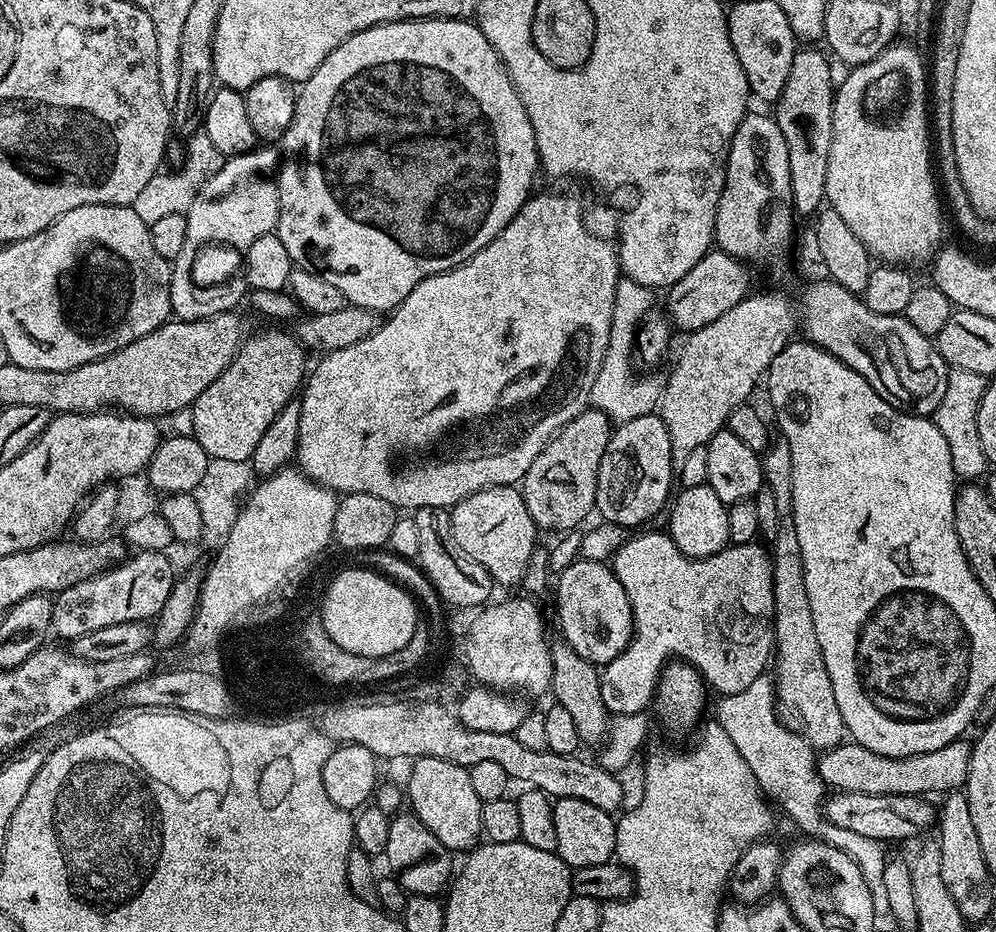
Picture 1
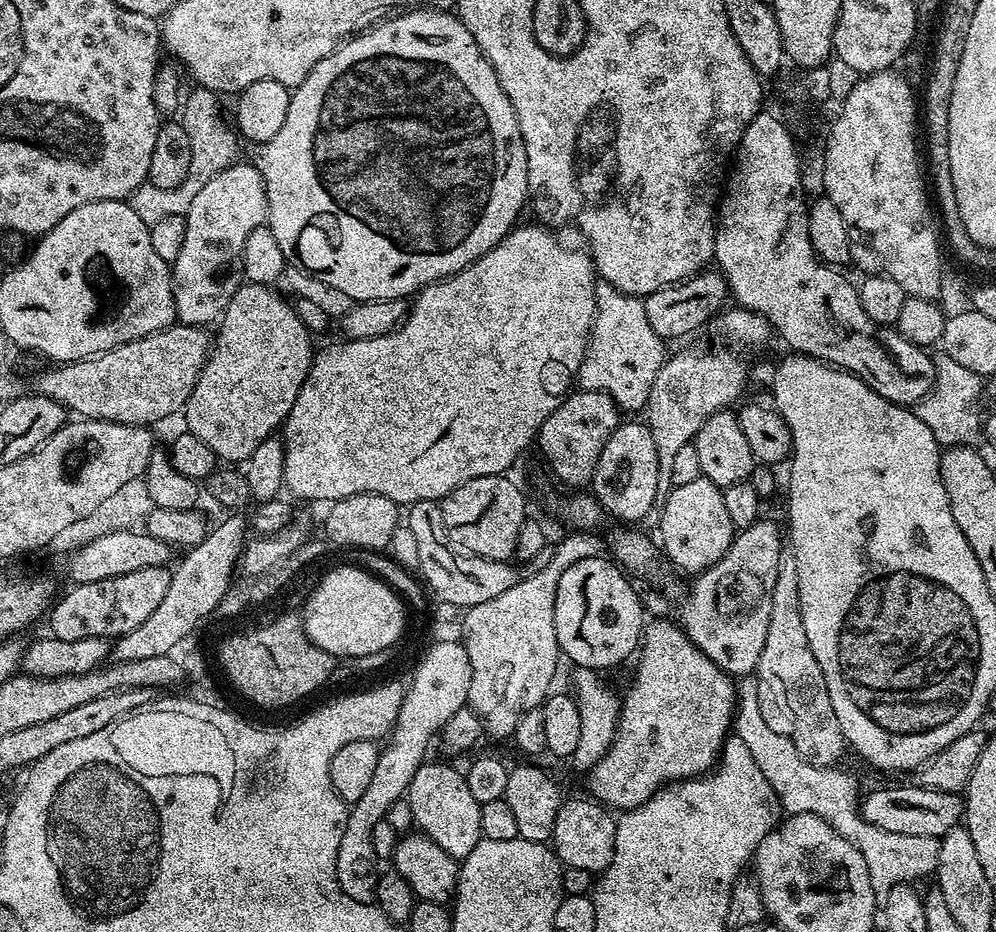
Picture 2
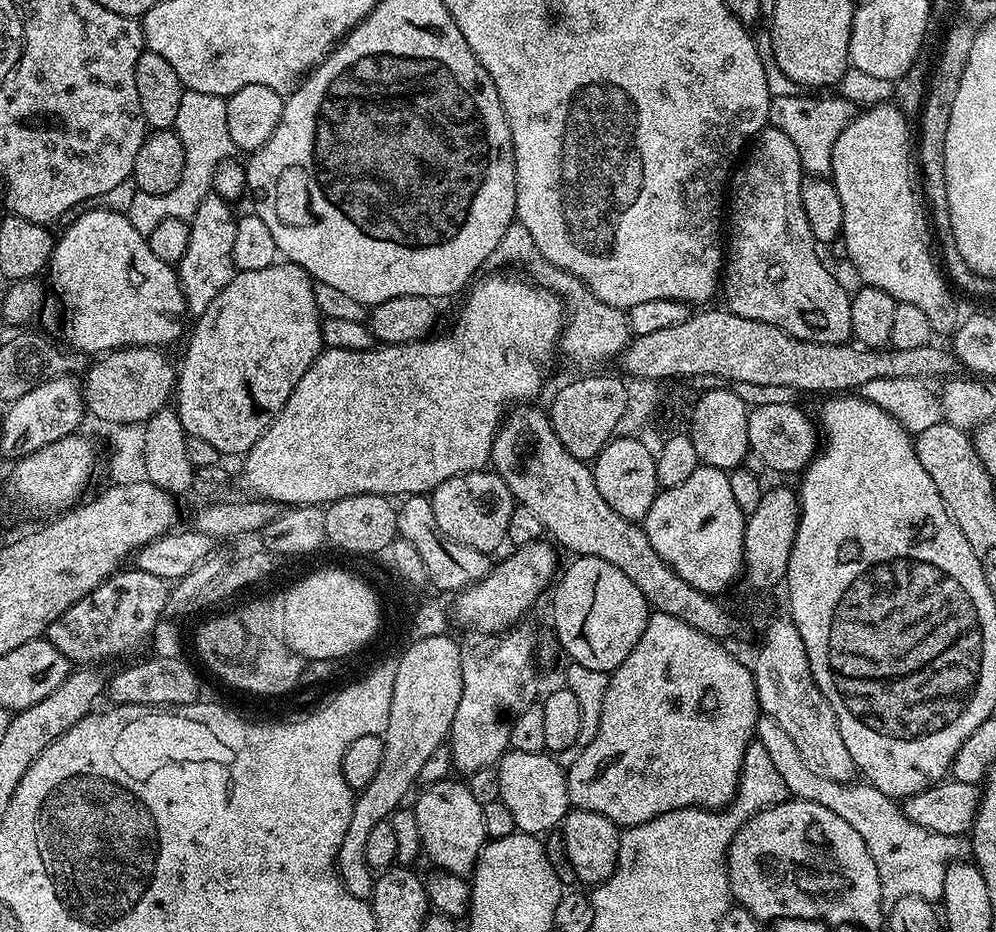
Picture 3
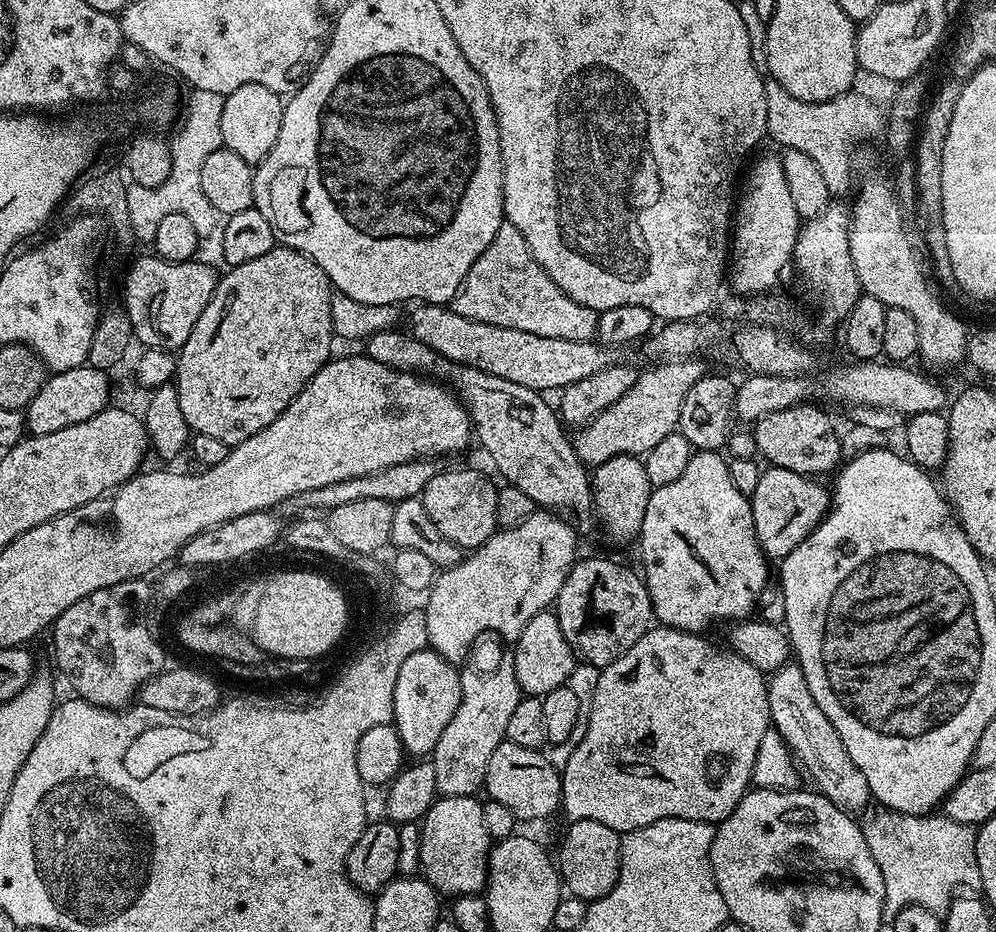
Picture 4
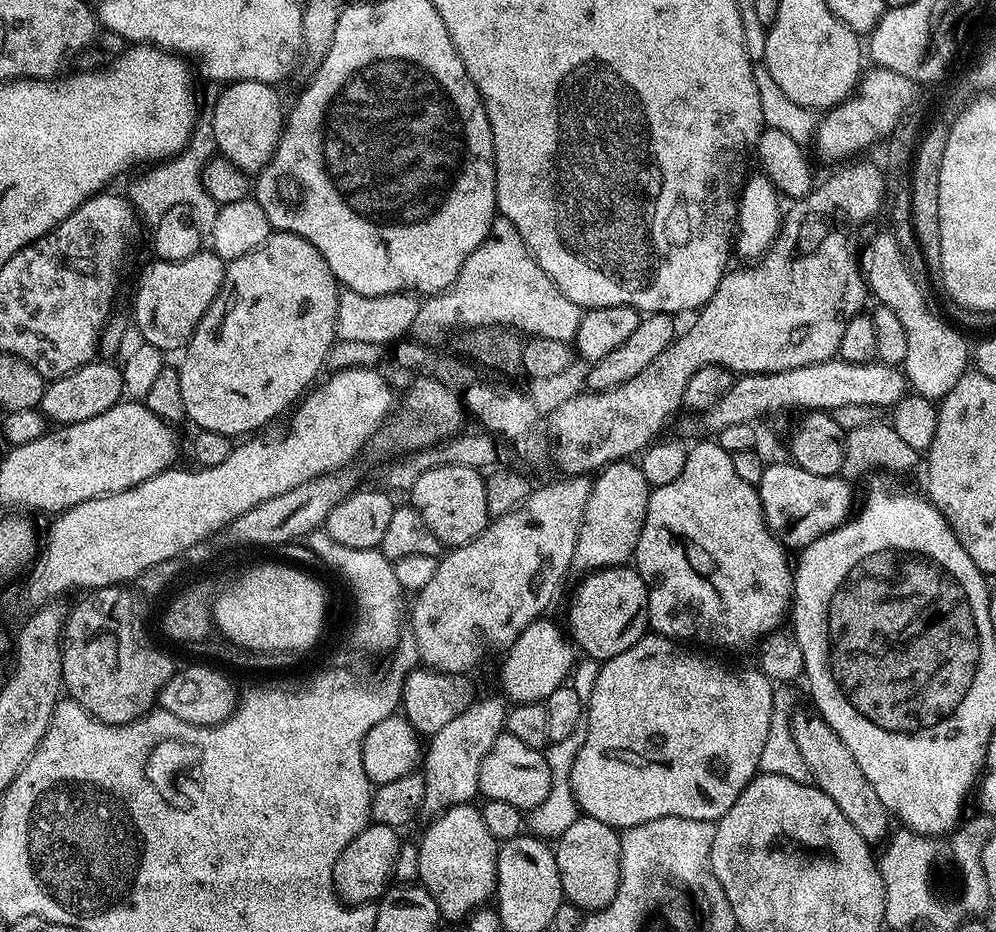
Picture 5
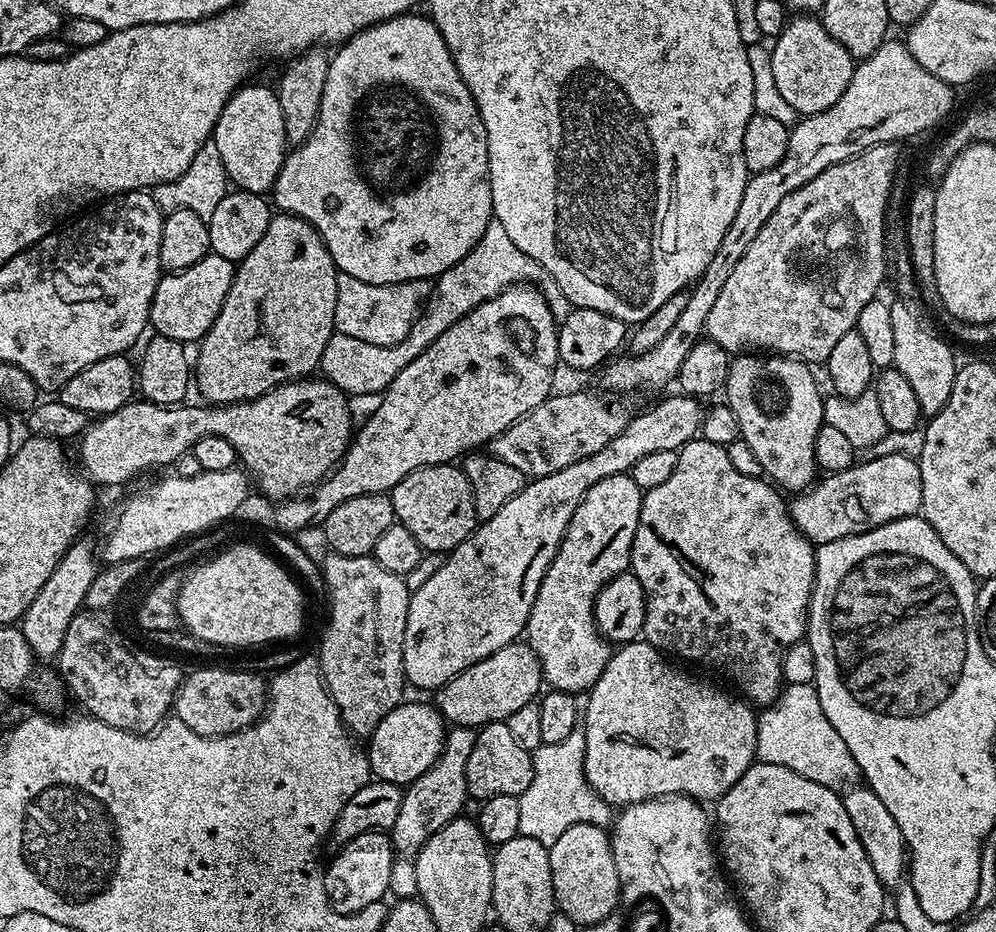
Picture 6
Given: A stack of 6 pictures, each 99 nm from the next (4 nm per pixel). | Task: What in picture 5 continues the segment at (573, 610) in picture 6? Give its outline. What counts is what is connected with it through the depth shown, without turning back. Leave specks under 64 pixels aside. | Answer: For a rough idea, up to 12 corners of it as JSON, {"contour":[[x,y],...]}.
{"contour":[[639,463],[592,481],[572,568],[635,557],[649,491]]}

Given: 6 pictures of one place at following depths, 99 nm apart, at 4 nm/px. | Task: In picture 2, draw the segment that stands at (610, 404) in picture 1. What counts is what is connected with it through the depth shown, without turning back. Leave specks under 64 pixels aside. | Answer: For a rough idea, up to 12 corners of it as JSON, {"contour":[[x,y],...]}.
{"contour":[[604,284],[579,387],[647,409],[666,342],[643,299]]}

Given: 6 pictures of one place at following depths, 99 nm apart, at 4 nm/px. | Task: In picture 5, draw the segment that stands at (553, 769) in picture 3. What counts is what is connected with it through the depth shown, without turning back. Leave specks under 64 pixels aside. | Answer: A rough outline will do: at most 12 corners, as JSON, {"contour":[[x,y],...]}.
{"contour":[[507,734],[480,759],[479,795],[537,808],[552,785],[544,752]]}

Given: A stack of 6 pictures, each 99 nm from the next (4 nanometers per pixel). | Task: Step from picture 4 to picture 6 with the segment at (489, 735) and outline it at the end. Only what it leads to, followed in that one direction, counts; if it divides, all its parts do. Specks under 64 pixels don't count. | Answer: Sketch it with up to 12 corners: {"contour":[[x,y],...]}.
{"contour":[[449,727],[444,749],[403,789],[392,847],[415,857],[465,811],[473,729]]}

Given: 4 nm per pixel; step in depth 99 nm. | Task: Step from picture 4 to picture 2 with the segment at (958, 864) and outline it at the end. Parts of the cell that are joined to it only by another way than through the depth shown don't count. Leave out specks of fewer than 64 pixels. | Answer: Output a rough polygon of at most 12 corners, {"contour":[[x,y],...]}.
{"contour":[[739,681],[735,735],[781,809],[834,826],[866,858],[877,901],[935,873],[935,836],[866,822],[854,777],[819,768]]}

